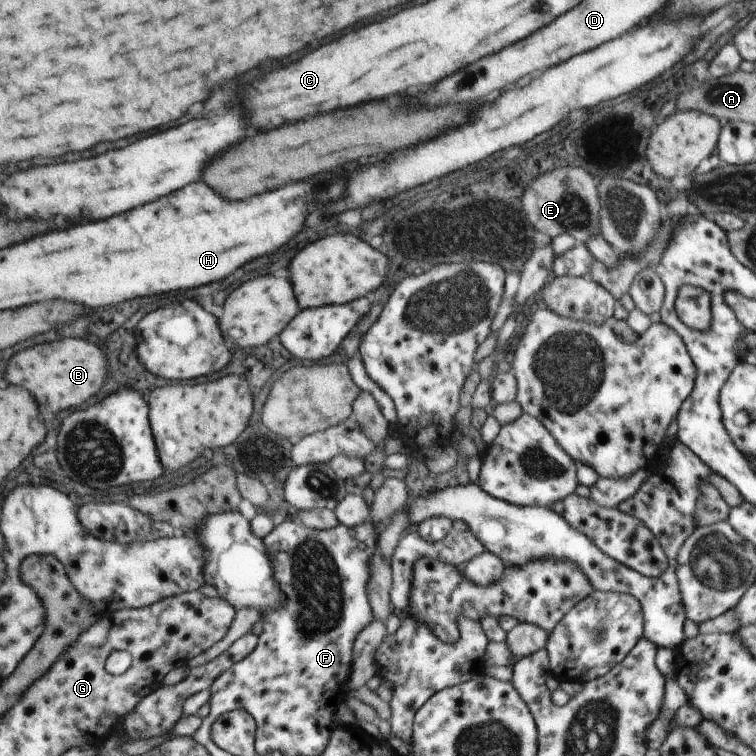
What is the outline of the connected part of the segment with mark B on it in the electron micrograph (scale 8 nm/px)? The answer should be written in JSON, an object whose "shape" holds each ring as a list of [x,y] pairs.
{"shape":[[[63,338],[51,344],[33,346],[13,356],[7,380],[11,384],[29,388],[33,396],[37,396],[43,412],[51,410],[57,414],[61,410],[83,406],[89,402],[89,398],[103,390],[109,376],[109,358],[97,344],[79,338]]]}

